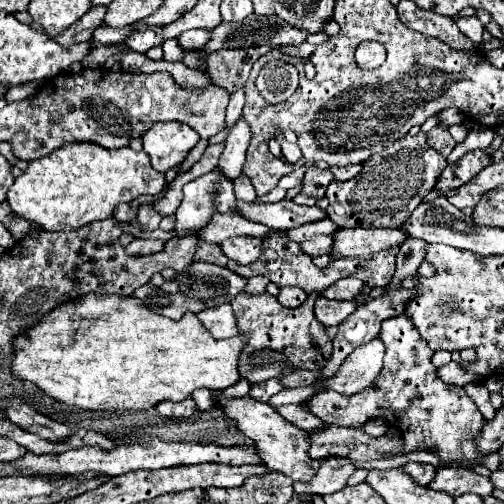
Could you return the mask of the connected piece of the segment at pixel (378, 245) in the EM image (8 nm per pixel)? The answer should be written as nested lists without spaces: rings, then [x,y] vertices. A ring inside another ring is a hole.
[[[402,227],[396,229],[340,229],[334,233],[336,247],[332,257],[368,257],[376,251],[384,251],[400,245],[408,239],[408,233]]]

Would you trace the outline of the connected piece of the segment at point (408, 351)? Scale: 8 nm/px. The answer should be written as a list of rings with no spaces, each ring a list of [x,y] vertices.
[[[400,315],[400,317],[392,317],[388,321],[382,323],[382,331],[380,331],[380,339],[386,345],[386,355],[384,355],[384,367],[382,373],[376,377],[376,381],[364,389],[358,395],[346,397],[346,395],[330,395],[332,391],[322,391],[316,393],[310,401],[308,401],[308,409],[310,413],[318,415],[324,423],[334,423],[334,425],[342,425],[342,427],[364,427],[366,417],[384,417],[388,421],[390,427],[398,429],[402,433],[404,439],[404,453],[412,453],[412,451],[428,451],[436,457],[440,457],[444,467],[452,467],[454,463],[458,465],[476,465],[476,461],[482,461],[486,455],[480,453],[480,449],[476,447],[476,439],[480,437],[480,431],[484,427],[484,417],[478,411],[476,403],[470,399],[470,395],[466,393],[464,387],[458,385],[446,385],[436,377],[436,367],[430,363],[432,357],[432,349],[428,347],[428,343],[420,337],[418,329],[414,327],[414,321],[408,315]]]

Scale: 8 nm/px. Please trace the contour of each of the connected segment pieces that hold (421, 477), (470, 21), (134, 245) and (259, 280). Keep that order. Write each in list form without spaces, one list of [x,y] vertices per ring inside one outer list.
[[[406,463],[402,469],[420,485],[428,485],[436,475],[436,467],[424,465],[424,463]]]
[[[470,15],[470,17],[462,17],[462,19],[456,19],[456,25],[458,29],[474,43],[482,43],[482,33],[484,33],[484,25],[480,23],[480,19],[476,15]]]
[[[134,239],[130,245],[124,247],[126,253],[134,255],[134,257],[142,257],[142,255],[152,255],[158,253],[160,249],[164,249],[164,241],[150,241],[150,239]]]
[[[252,277],[248,279],[248,285],[246,285],[246,291],[256,295],[256,293],[264,293],[266,291],[266,285],[270,283],[268,277]]]

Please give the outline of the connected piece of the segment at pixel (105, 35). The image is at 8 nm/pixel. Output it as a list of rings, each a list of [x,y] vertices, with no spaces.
[[[100,27],[94,31],[94,39],[100,43],[122,43],[124,31],[120,29],[108,29],[108,27]]]

